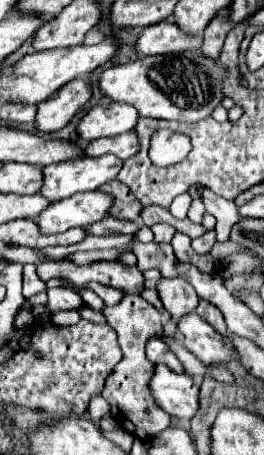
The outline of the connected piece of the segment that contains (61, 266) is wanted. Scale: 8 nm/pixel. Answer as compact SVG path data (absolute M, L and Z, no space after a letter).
M47 261L37 265L37 273L43 281L53 277L65 277L71 283L91 283L97 281L101 285L119 289L129 295L139 295L145 289L145 277L137 267L125 267L117 261L99 261L85 267L73 265L71 261Z

